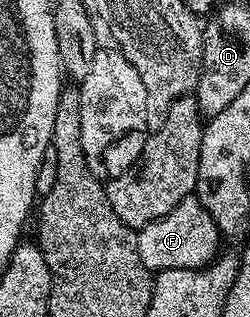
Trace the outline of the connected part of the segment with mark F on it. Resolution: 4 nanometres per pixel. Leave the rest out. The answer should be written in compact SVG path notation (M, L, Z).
M186 196L169 214L149 222L138 229L139 253L141 262L152 273L158 274L167 268L205 268L216 259L220 251L221 233L209 210L201 206L198 196Z

